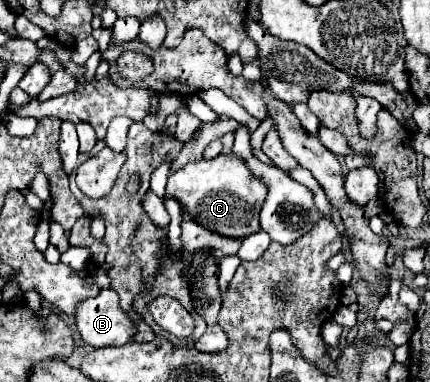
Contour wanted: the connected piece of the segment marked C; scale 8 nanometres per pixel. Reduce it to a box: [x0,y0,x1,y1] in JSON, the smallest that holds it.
[165,155,265,237]

